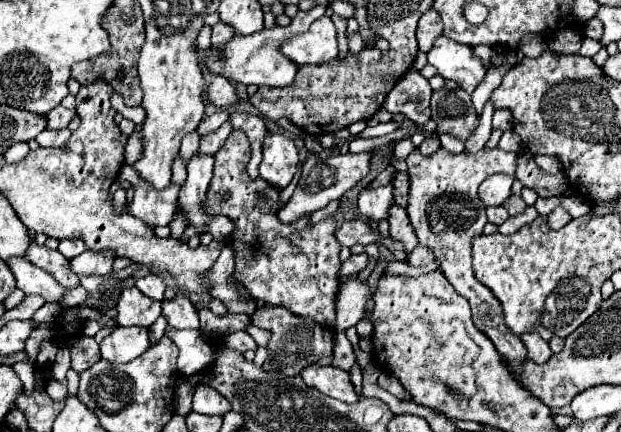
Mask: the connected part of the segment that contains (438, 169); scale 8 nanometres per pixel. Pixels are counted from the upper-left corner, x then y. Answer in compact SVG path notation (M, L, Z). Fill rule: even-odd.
M495 147L495 149L481 149L475 155L467 155L467 153L451 155L445 149L439 149L431 157L423 157L419 149L413 149L413 153L407 157L407 165L411 177L407 213L415 227L415 235L419 243L435 255L441 273L451 281L455 291L471 303L473 323L477 325L477 329L483 331L493 341L497 351L515 369L519 369L523 359L527 357L527 351L521 339L507 331L503 323L501 303L483 283L475 279L471 269L471 241L483 235L483 227L488 222L485 207L477 199L477 187L495 173L515 177L517 153L507 153Z

